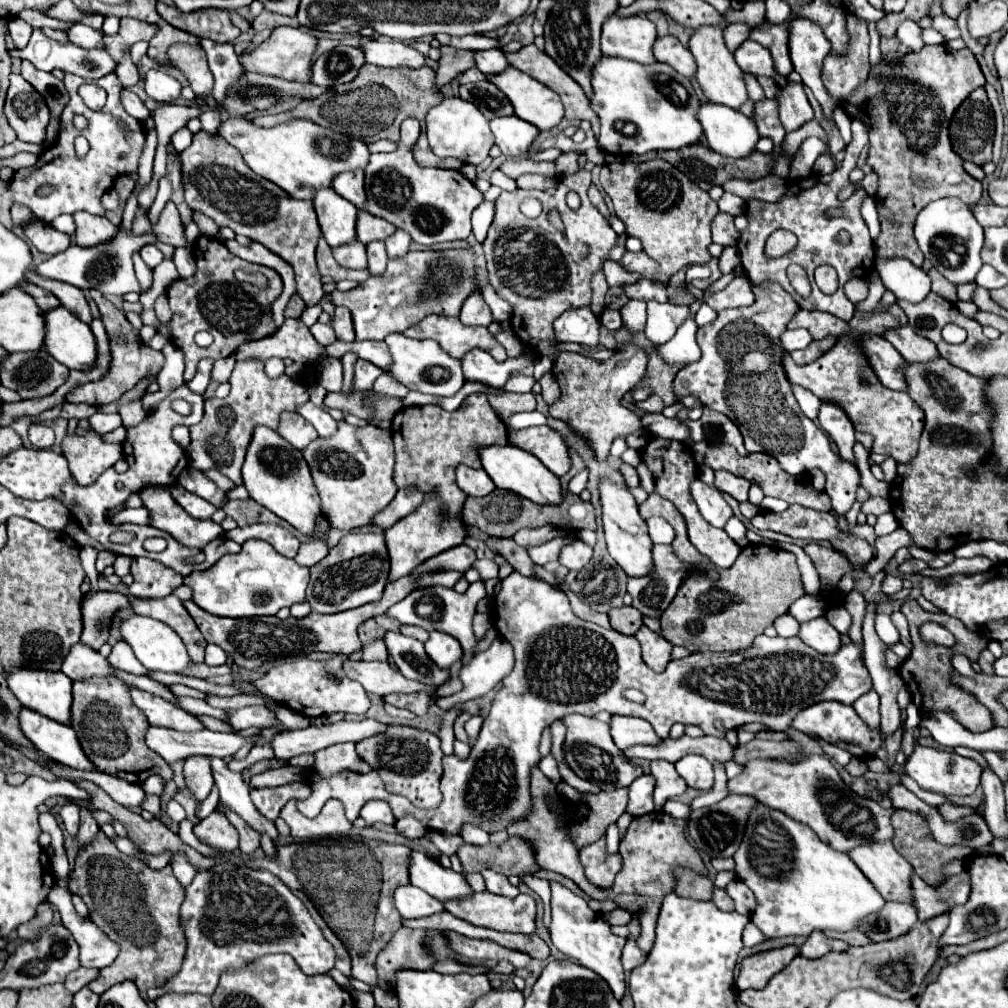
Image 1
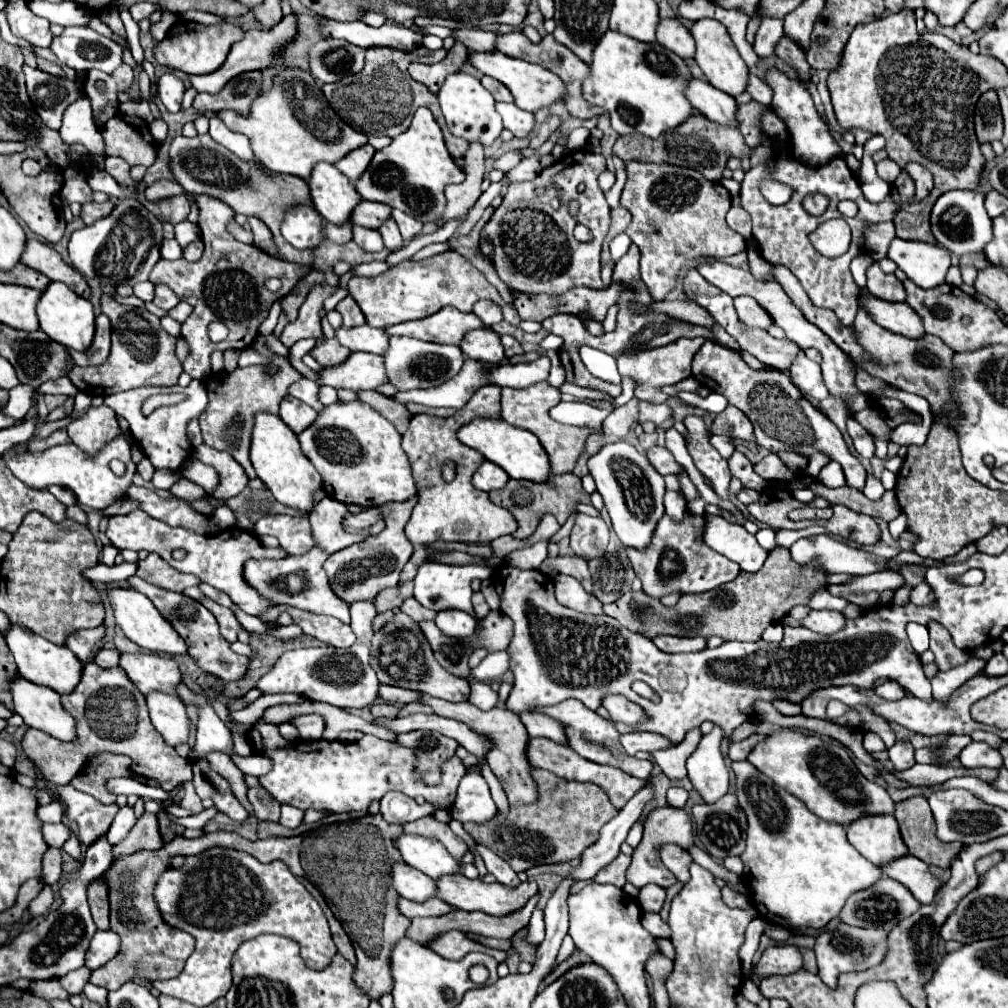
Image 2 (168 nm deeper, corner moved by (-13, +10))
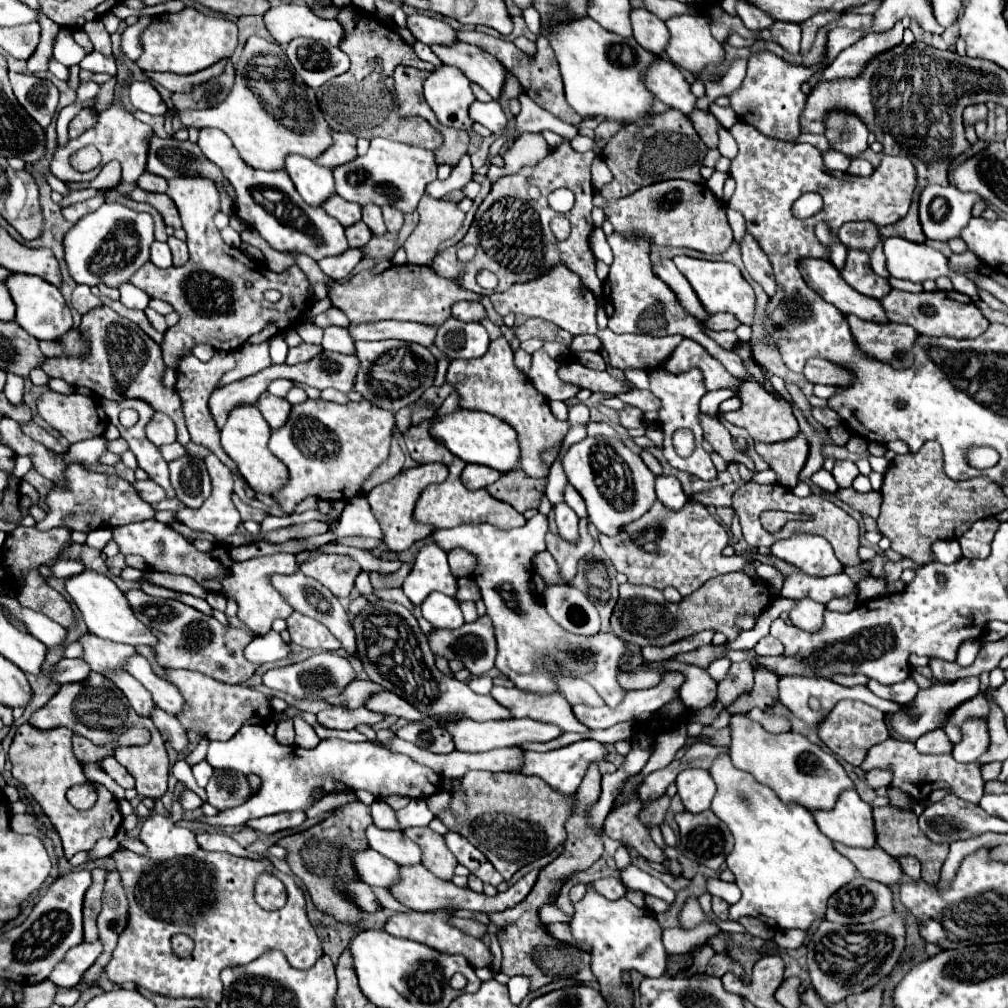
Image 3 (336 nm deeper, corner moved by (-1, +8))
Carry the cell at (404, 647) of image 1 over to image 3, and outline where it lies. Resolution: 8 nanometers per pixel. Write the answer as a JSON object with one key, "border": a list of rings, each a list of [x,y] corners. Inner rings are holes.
{"border":[[[483,615],[473,623],[465,623],[457,631],[449,629],[433,629],[429,635],[429,647],[435,657],[445,657],[447,661],[459,659],[469,667],[469,663],[485,663],[485,673],[493,667],[495,655],[497,655],[497,643],[495,643],[495,627],[493,621]],[[485,647],[485,661],[483,661],[483,649]]]}

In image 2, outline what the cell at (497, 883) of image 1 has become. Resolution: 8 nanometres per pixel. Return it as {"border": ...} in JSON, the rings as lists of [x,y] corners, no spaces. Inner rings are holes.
{"border":[[[475,843],[475,851],[481,855],[481,859],[485,861],[485,867],[491,875],[495,875],[495,879],[503,885],[509,885],[509,887],[517,887],[521,881],[517,877],[517,873],[509,867],[507,861],[503,861],[501,857],[497,857],[489,847],[485,845],[477,845]]]}

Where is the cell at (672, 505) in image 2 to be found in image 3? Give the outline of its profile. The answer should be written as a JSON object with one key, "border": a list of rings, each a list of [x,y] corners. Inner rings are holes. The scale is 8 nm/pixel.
{"border":[[[669,475],[657,477],[657,497],[661,499],[661,503],[665,503],[667,509],[673,509],[673,511],[677,511],[687,503],[687,495],[683,493],[681,483]]]}

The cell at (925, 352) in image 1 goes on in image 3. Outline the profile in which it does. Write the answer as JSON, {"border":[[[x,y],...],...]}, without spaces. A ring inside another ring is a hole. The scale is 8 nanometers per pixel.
{"border":[[[803,259],[799,263],[799,269],[807,285],[817,291],[825,301],[833,303],[843,315],[855,315],[863,321],[873,323],[889,323],[881,301],[861,295],[853,287],[849,287],[831,261]]]}

